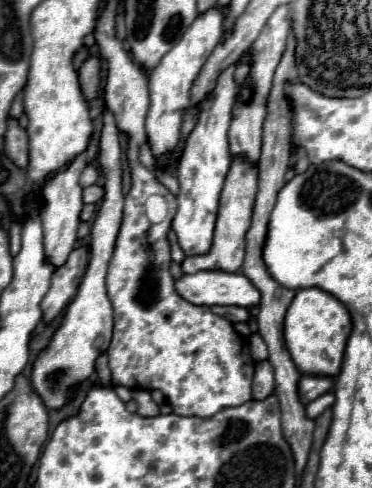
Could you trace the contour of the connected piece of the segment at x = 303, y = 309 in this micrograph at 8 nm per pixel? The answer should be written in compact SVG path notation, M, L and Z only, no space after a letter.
M318 287L298 289L284 319L284 339L292 355L292 361L296 363L300 373L308 373L308 375L340 373L350 331L352 331L352 319L348 309L334 295Z

